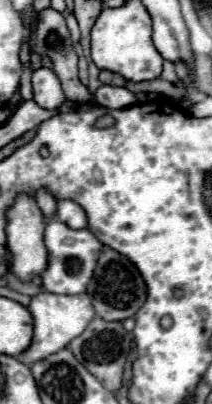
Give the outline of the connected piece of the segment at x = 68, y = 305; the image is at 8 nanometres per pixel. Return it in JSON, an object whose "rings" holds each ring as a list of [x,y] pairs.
{"rings":[[[39,292],[37,296],[33,296],[33,300],[29,304],[29,312],[33,314],[35,334],[33,334],[33,342],[31,342],[29,350],[23,354],[27,362],[43,360],[43,358],[59,352],[61,348],[65,348],[75,336],[79,336],[87,328],[87,324],[95,316],[93,304],[87,294],[59,296],[59,294],[51,294],[51,292]]]}

